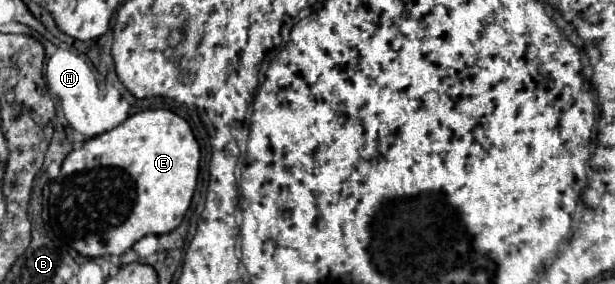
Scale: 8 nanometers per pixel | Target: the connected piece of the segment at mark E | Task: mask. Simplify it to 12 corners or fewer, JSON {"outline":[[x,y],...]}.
{"outline":[[143,110],[73,150],[49,222],[87,258],[175,230],[199,144]]}

